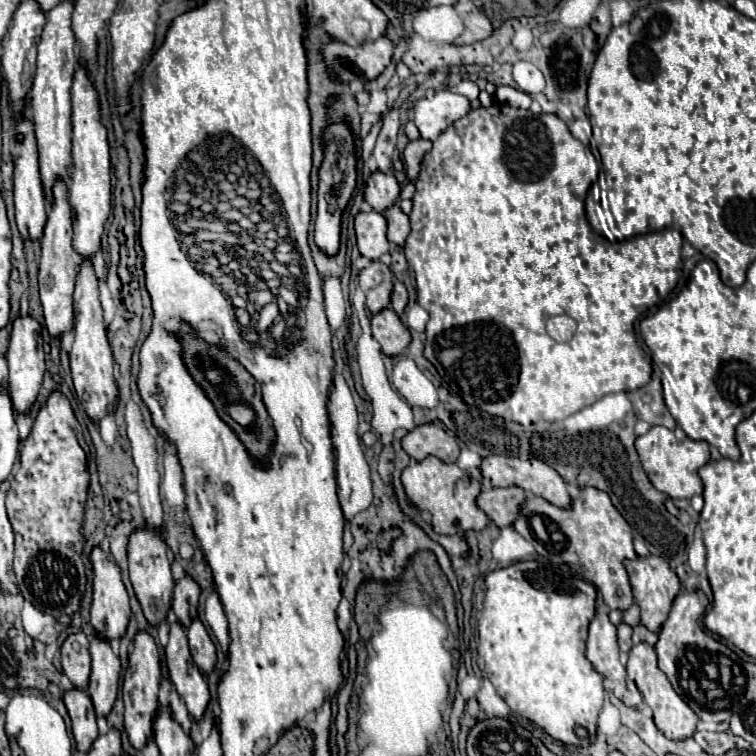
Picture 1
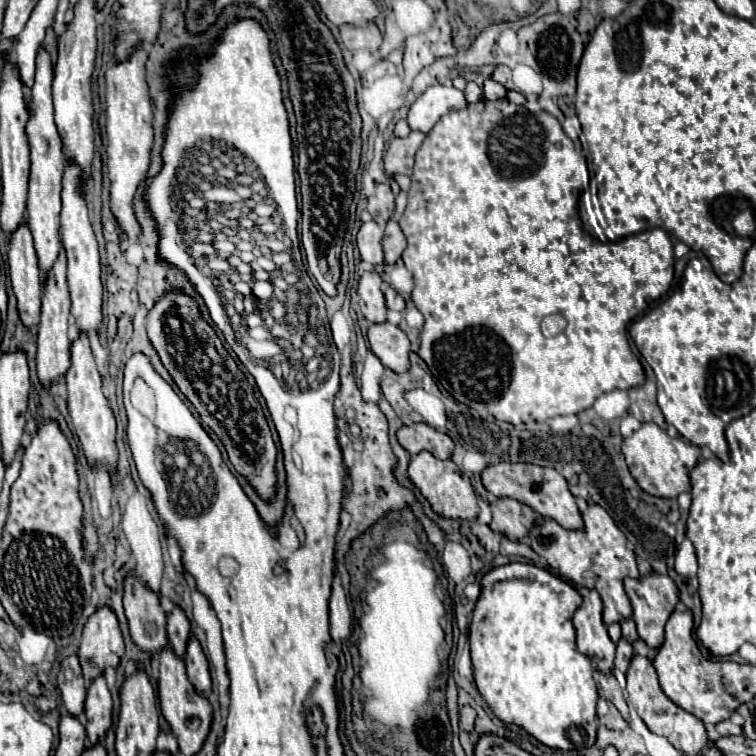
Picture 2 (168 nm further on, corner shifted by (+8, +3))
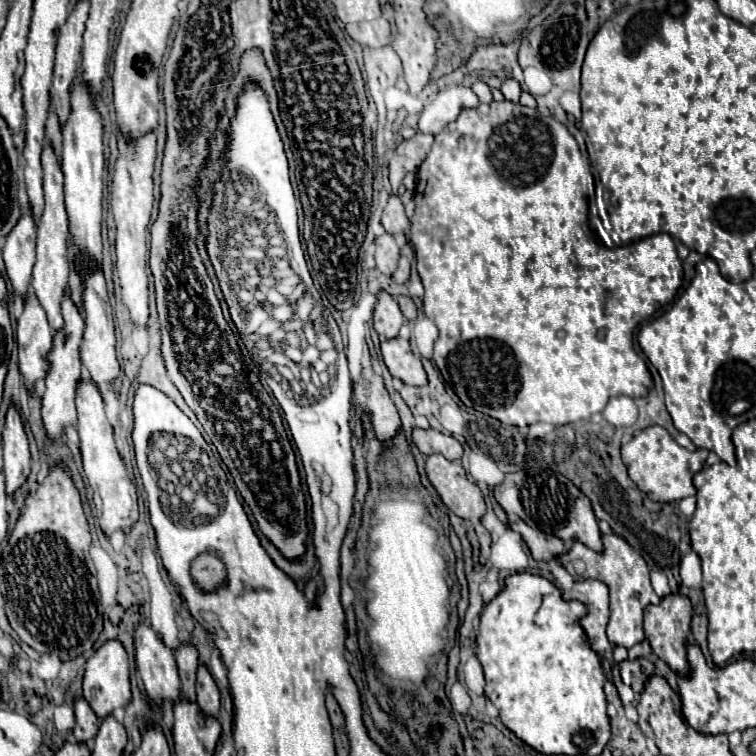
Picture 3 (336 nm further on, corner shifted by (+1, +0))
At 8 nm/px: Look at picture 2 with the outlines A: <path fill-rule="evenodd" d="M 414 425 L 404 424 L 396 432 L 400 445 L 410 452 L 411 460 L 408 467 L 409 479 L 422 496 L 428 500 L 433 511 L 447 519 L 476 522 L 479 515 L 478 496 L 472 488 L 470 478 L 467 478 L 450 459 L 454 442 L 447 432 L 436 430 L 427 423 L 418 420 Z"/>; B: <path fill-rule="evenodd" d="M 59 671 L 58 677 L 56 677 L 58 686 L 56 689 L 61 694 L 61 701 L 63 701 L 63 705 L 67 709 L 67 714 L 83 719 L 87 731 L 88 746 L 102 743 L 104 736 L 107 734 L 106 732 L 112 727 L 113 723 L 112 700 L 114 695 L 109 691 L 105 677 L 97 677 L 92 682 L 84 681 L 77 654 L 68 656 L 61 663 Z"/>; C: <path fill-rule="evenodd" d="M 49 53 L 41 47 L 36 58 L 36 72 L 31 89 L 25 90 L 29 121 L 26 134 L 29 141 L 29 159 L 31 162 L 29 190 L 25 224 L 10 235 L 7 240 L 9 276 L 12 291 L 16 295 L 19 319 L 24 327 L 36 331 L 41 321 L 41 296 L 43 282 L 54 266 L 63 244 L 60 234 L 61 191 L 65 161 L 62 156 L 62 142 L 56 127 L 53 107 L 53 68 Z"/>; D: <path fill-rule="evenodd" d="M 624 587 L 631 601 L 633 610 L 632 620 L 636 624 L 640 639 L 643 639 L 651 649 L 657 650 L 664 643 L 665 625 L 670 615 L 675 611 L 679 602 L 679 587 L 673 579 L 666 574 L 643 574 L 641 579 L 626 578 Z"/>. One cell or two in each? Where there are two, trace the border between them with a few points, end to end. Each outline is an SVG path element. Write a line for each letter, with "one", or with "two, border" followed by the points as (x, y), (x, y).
A: two, border (411, 456), (422, 450), (427, 450), (440, 459), (449, 458)
B: two, border (87, 682), (82, 714), (83, 719)
C: two, border (25, 224), (31, 235), (39, 277), (42, 282)
D: one

